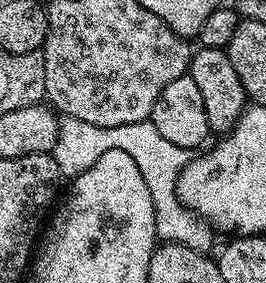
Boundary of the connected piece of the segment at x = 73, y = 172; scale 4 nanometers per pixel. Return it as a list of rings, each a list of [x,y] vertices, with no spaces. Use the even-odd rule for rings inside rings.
[[[66,116],[61,119],[58,142],[54,149],[61,177],[71,178],[82,174],[90,166],[94,166],[94,162],[98,162],[98,158],[102,158],[106,150],[126,150],[126,154],[130,154],[130,158],[134,158],[134,162],[138,164],[138,170],[142,170],[142,178],[146,178],[146,186],[150,186],[150,198],[156,211],[156,234],[161,241],[169,244],[185,244],[205,254],[213,251],[212,225],[190,211],[176,193],[180,172],[190,159],[189,149],[174,146],[174,142],[162,138],[162,134],[154,130],[151,122],[99,128],[90,126],[90,122],[78,122],[78,118]]]

